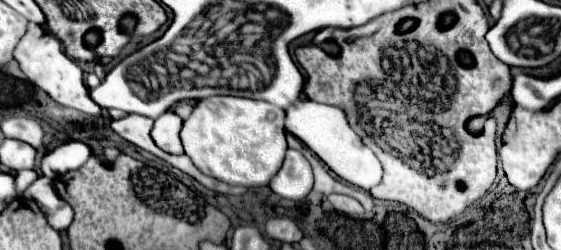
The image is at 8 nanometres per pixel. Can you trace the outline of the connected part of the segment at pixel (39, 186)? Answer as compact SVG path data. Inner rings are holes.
M41 176L37 178L23 194L27 200L35 200L41 210L45 210L45 216L47 216L47 222L55 228L55 230L67 230L69 228L69 222L73 220L73 208L57 194L55 186L53 186L53 180Z

